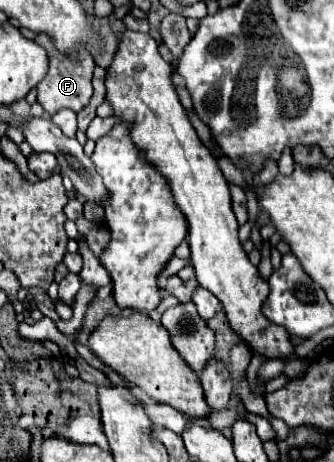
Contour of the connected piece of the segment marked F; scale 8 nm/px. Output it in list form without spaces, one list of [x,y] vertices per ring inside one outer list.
[[[38,34],[34,38],[34,42],[40,44],[48,52],[48,60],[50,60],[50,68],[48,68],[46,78],[36,86],[38,102],[42,104],[42,108],[48,114],[56,114],[62,108],[70,108],[74,112],[80,112],[92,98],[92,84],[90,84],[90,80],[92,80],[94,60],[90,58],[90,54],[82,54],[80,64],[74,66],[68,58],[62,58],[62,54],[58,54],[58,50],[54,50],[54,46],[52,46],[52,42],[50,42],[50,38],[46,34]]]

